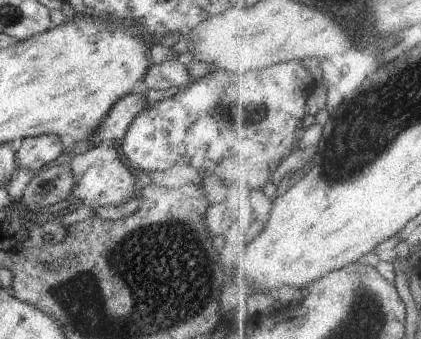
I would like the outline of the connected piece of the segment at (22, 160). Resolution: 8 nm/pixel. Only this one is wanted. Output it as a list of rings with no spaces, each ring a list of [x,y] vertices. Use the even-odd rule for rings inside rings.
[[[52,134],[27,137],[22,141],[20,149],[15,152],[19,167],[38,172],[65,152],[67,141]]]

